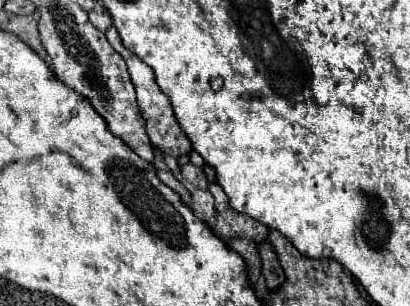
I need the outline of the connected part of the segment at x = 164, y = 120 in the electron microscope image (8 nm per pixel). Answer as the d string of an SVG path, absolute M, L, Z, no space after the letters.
M110 26L110 28L106 30L106 38L108 38L110 46L124 58L124 62L126 62L126 66L128 66L132 84L134 84L134 88L136 88L140 114L142 114L142 118L146 120L146 134L148 134L152 146L154 146L154 148L160 148L164 154L168 154L168 156L172 156L172 158L178 158L178 156L182 156L182 154L190 154L190 150L192 150L190 140L188 140L188 136L182 132L180 124L176 122L174 112L172 112L172 106L170 106L170 100L168 100L168 98L162 94L162 90L158 88L158 84L156 84L156 80L154 80L154 72L150 70L150 66L144 64L138 56L134 56L132 52L128 52L128 50L124 48L124 44L122 44L122 40L120 40L120 36L118 36L118 32L116 32L114 26Z

